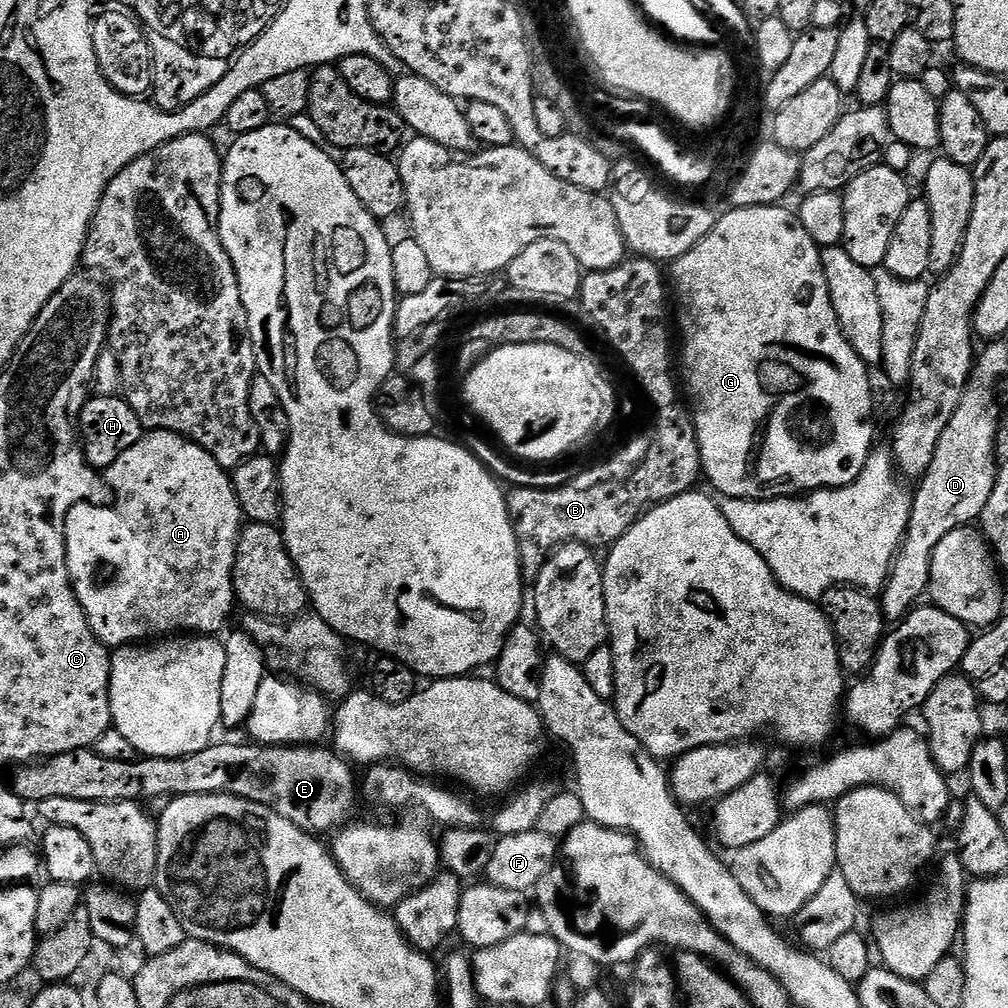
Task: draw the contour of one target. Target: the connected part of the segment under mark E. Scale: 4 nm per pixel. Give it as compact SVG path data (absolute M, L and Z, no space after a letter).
M213 742L207 748L198 750L198 754L190 754L189 756L179 756L178 758L158 758L157 756L146 756L137 758L130 762L110 762L110 758L102 758L94 750L85 750L82 752L64 752L61 756L47 757L46 762L33 762L15 769L16 777L10 780L10 787L16 793L17 798L25 802L39 802L46 798L78 798L82 802L114 802L115 800L135 800L144 802L148 800L160 800L165 798L175 798L177 796L237 796L243 800L249 800L255 804L266 806L270 810L274 810L282 818L286 818L286 822L290 822L294 826L298 826L303 832L311 832L313 834L321 834L320 832L335 833L337 830L345 827L353 819L352 811L356 808L356 788L358 792L358 776L352 773L353 765L349 763L345 757L337 754L331 747L325 746L293 746L290 744L257 744L255 742L247 742L248 744L219 744Z

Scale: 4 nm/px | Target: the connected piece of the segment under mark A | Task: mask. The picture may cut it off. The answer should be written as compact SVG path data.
M149 431L140 437L140 441L118 462L114 462L106 470L106 479L112 485L114 501L113 508L94 504L75 504L68 512L64 523L66 534L66 564L70 570L70 582L90 626L97 638L104 643L105 648L115 650L126 644L139 644L151 641L153 638L163 637L165 634L220 634L225 631L224 623L232 612L232 604L237 603L236 591L232 575L236 561L236 547L240 541L242 527L242 513L238 506L238 498L234 494L232 477L214 457L193 440L187 440L177 432Z

